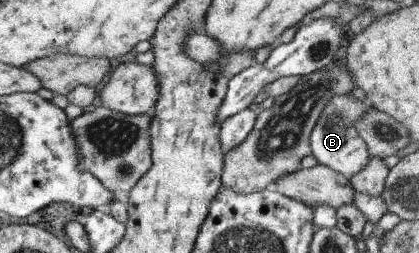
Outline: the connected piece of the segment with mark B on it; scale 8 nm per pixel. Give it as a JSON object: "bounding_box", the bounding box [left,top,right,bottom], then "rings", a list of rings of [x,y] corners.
{"bounding_box":[309,93,371,178],"rings":[[[350,93],[334,95],[332,99],[327,100],[328,103],[322,107],[322,113],[316,119],[309,135],[310,155],[316,159],[317,164],[347,178],[348,175],[358,173],[368,163],[370,155],[366,143],[358,137],[354,123],[371,107],[365,107],[362,101]]]}

